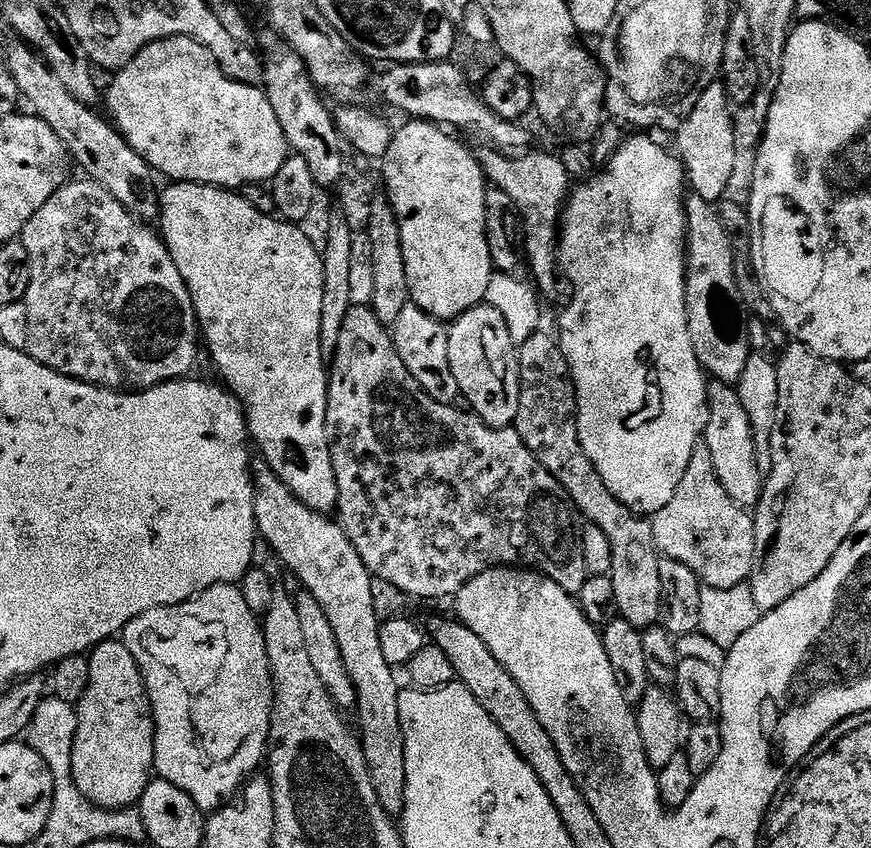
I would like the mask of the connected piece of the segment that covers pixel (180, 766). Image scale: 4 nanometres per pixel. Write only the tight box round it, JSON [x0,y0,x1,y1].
[122,584,274,814]

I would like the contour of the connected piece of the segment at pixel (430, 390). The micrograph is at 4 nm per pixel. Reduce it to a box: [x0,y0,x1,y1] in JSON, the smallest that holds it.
[390,302,460,405]

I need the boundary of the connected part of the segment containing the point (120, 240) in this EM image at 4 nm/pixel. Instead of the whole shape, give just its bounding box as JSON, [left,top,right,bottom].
[22,178,202,390]

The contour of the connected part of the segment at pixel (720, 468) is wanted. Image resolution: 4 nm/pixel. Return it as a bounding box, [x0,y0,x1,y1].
[702,383,766,509]

